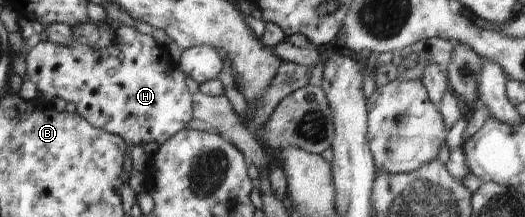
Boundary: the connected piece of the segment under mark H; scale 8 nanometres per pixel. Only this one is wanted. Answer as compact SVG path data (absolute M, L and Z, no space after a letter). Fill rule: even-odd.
M108 16L105 23L93 24L90 19L78 23L72 27L72 33L74 40L69 45L57 45L47 40L39 42L28 53L26 73L46 100L65 99L66 103L75 103L78 114L87 123L117 134L127 146L140 145L144 148L150 141L161 145L186 128L193 118L193 102L184 83L185 75L152 36Z

